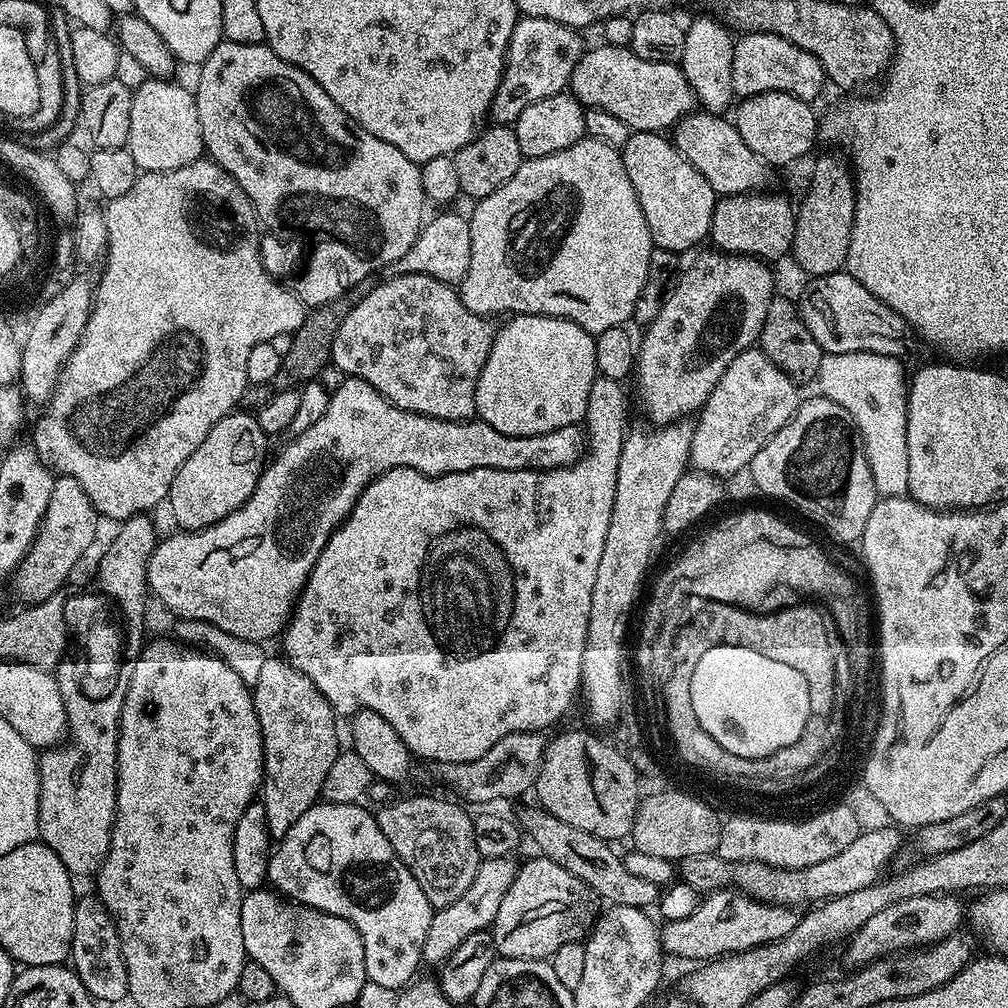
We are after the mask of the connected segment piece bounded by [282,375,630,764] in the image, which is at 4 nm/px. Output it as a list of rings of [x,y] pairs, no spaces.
[[[597,375],[592,383],[590,398],[586,406],[586,414],[582,421],[586,429],[586,447],[584,455],[575,460],[567,468],[551,468],[543,472],[542,470],[494,470],[493,468],[479,468],[478,470],[466,470],[465,472],[451,472],[445,476],[427,476],[416,468],[391,468],[388,472],[383,472],[375,480],[371,480],[362,490],[362,494],[350,510],[348,517],[340,526],[332,531],[332,536],[326,542],[324,549],[318,554],[318,562],[314,562],[314,570],[308,575],[304,589],[300,592],[300,599],[296,602],[291,616],[288,618],[287,625],[282,633],[284,640],[283,659],[287,660],[293,668],[297,668],[330,702],[330,706],[336,711],[337,717],[351,718],[355,712],[362,710],[374,710],[374,714],[382,714],[390,726],[398,734],[398,738],[408,747],[413,757],[420,756],[432,764],[442,762],[474,762],[474,758],[482,758],[494,742],[506,738],[506,734],[518,734],[519,732],[539,732],[543,733],[544,728],[551,724],[556,724],[572,708],[572,699],[580,692],[580,675],[582,674],[582,652],[586,650],[586,630],[590,626],[590,596],[594,594],[594,577],[598,574],[598,561],[602,558],[602,546],[606,546],[606,530],[610,526],[610,518],[614,510],[614,494],[616,493],[616,483],[618,482],[618,462],[622,454],[624,437],[629,431],[628,424],[628,396],[624,393],[625,385],[614,378],[606,378]]]

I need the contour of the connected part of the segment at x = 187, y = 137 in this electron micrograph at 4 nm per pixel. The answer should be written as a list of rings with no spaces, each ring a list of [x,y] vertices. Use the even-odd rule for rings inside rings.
[[[150,78],[132,93],[130,134],[126,147],[141,173],[178,170],[201,159],[204,152],[195,95],[174,81],[172,78]]]

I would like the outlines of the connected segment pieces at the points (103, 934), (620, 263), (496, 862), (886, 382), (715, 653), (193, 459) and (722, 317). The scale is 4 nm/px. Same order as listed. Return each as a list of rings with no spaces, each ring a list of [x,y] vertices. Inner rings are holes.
[[[95,894],[81,895],[74,910],[72,951],[70,967],[78,974],[82,986],[92,995],[93,1001],[104,1004],[120,1004],[128,1000],[126,958],[122,958],[122,942],[118,938],[118,926]]]
[[[582,139],[566,150],[558,150],[558,154],[533,156],[525,159],[518,166],[514,178],[510,178],[494,194],[475,201],[472,216],[468,220],[470,226],[470,270],[466,270],[466,278],[461,280],[458,291],[466,310],[485,318],[496,318],[499,312],[519,314],[521,316],[560,316],[564,320],[573,320],[582,330],[598,337],[606,330],[627,325],[636,315],[636,303],[646,286],[646,278],[650,270],[650,254],[654,247],[650,226],[646,226],[646,218],[642,214],[642,206],[638,202],[638,194],[634,194],[634,186],[630,182],[630,174],[626,174],[624,157],[619,151],[606,142]]]
[[[503,856],[502,858],[481,859],[478,866],[478,874],[474,874],[474,882],[470,882],[470,890],[462,894],[450,906],[437,908],[430,918],[430,930],[426,930],[426,942],[424,943],[423,963],[443,965],[445,960],[470,938],[470,934],[476,934],[491,929],[494,918],[498,918],[498,906],[502,906],[502,898],[506,898],[506,890],[516,877],[518,867],[517,861],[512,856]]]
[[[869,352],[826,354],[820,363],[819,391],[854,418],[881,497],[908,495],[908,490],[900,490],[900,408],[908,408],[909,377],[900,364],[895,356]]]
[[[716,645],[706,650],[706,654],[702,654],[694,666],[690,695],[694,702],[694,715],[701,723],[702,730],[732,754],[754,760],[773,755],[783,747],[797,743],[811,715],[810,690],[806,686],[806,678],[802,678],[798,670],[786,666],[786,662],[774,662],[774,658],[758,654],[758,650],[741,646]]]
[[[244,410],[233,411],[231,416],[223,416],[206,434],[202,446],[182,462],[178,474],[174,474],[174,482],[168,491],[166,508],[172,511],[181,529],[197,532],[200,528],[210,526],[222,518],[229,516],[248,501],[250,494],[254,494],[256,484],[260,481],[260,474],[266,467],[264,455],[268,452],[269,437],[265,436],[259,419]]]
[[[711,251],[698,257],[696,265],[677,279],[676,287],[664,299],[658,318],[647,325],[645,332],[648,333],[638,340],[634,369],[636,392],[644,403],[645,414],[652,419],[649,421],[656,426],[675,424],[677,420],[699,413],[714,386],[718,386],[718,378],[726,374],[726,366],[759,341],[766,322],[766,310],[770,310],[770,302],[777,291],[776,280],[768,269],[771,267],[765,261],[755,256],[732,256],[729,252]]]

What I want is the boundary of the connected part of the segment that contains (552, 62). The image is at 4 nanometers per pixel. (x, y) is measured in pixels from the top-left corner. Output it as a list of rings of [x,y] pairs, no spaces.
[[[550,18],[517,19],[514,34],[510,34],[504,76],[492,99],[491,119],[496,119],[495,123],[500,126],[515,125],[518,114],[522,114],[530,102],[561,95],[571,85],[574,66],[578,66],[586,51],[580,36],[577,29],[567,28]]]

